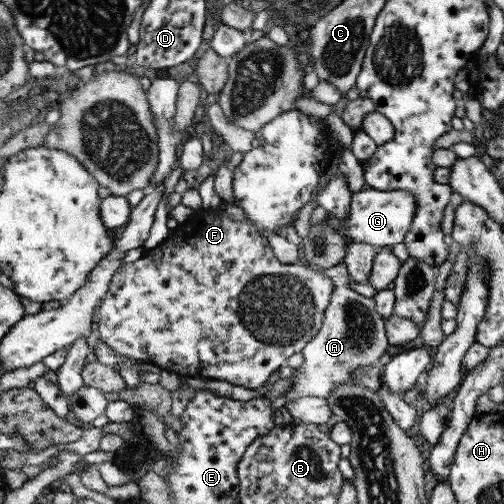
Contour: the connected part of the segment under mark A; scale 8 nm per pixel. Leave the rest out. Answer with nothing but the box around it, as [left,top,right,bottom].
[286,264,391,402]

